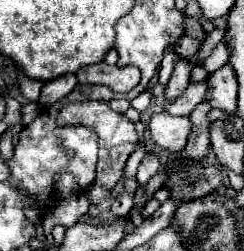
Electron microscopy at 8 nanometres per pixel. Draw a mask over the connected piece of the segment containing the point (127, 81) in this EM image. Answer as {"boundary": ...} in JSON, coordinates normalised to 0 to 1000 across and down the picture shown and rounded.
{"boundary":[[[385,251],[361,259],[344,275],[328,275],[320,291],[320,323],[344,331],[418,331],[434,347],[451,347],[475,371],[525,371],[533,355],[549,355],[574,331],[574,275],[566,267],[484,267],[484,259],[443,259],[443,251]]]}

